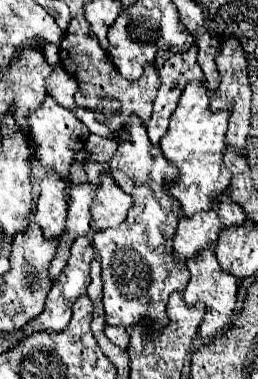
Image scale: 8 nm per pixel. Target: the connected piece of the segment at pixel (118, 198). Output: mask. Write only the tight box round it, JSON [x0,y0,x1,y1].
[91,174,133,230]

